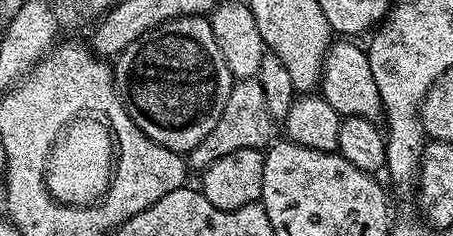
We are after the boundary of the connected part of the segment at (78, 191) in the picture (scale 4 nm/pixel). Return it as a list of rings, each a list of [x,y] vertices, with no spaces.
[[[78,120],[73,129],[66,130],[65,136],[58,142],[59,146],[54,146],[47,163],[47,190],[56,201],[64,203],[66,206],[87,207],[98,202],[107,191],[113,175],[113,135],[102,120],[95,121]]]

